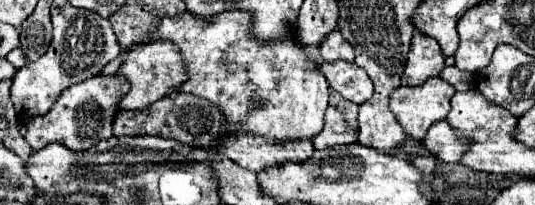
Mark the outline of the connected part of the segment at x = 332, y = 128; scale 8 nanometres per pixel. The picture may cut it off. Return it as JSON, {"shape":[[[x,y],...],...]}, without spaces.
{"shape":[[[328,107],[326,109],[326,117],[324,117],[324,129],[322,133],[314,135],[314,139],[310,139],[314,149],[328,149],[334,145],[350,145],[358,141],[358,133],[356,129],[352,129],[346,119],[344,113],[338,111],[336,107]]]}

